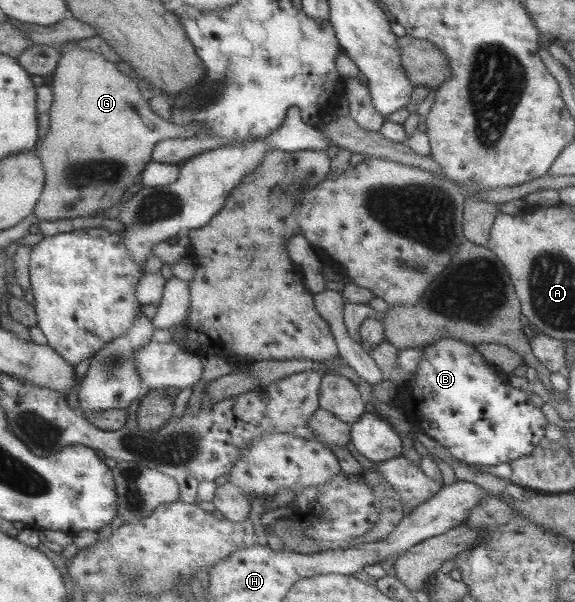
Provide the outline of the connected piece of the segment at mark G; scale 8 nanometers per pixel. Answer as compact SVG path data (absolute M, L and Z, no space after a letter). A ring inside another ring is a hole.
M72 42L63 43L63 51L59 55L59 59L52 72L52 86L51 91L53 94L52 106L49 108L47 115L49 116L48 131L45 135L38 139L38 143L33 149L43 166L44 182L42 194L37 200L36 206L34 207L33 213L37 218L41 219L61 219L81 216L91 216L92 212L98 210L98 208L108 209L112 204L116 204L123 200L126 195L134 189L137 185L135 178L137 174L141 172L144 165L151 161L152 147L161 140L164 139L183 139L188 137L194 137L198 135L206 135L206 127L204 125L198 125L198 123L189 123L186 126L174 125L172 122L168 122L165 119L158 117L148 106L147 100L140 94L137 81L130 79L128 75L122 74L116 67L116 63L106 60L99 52L80 48Z

